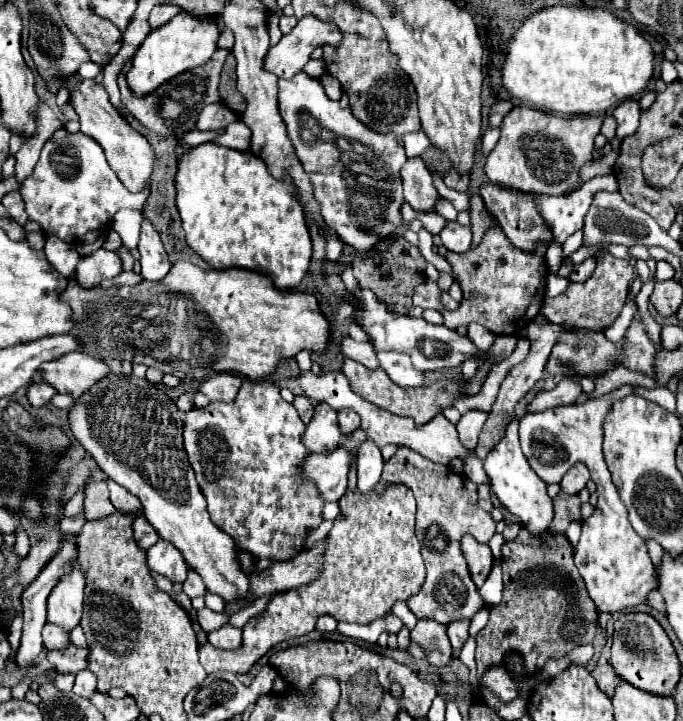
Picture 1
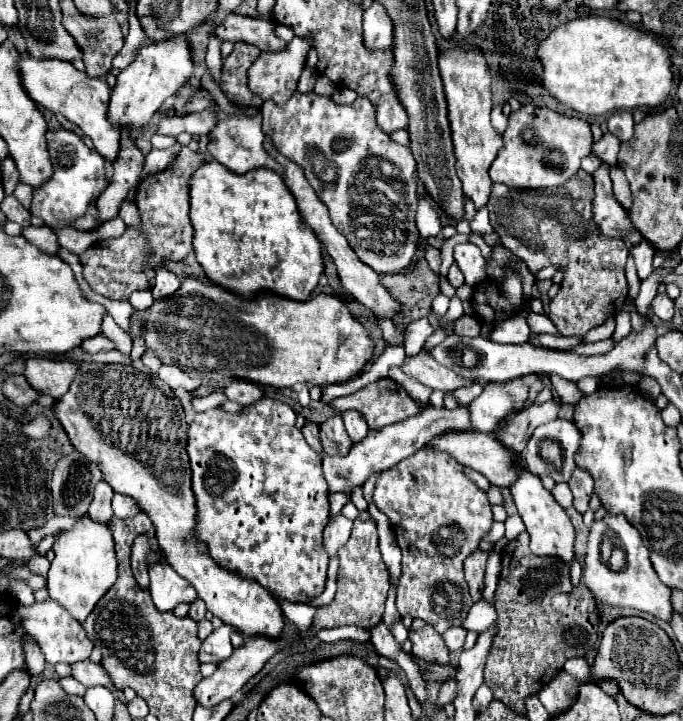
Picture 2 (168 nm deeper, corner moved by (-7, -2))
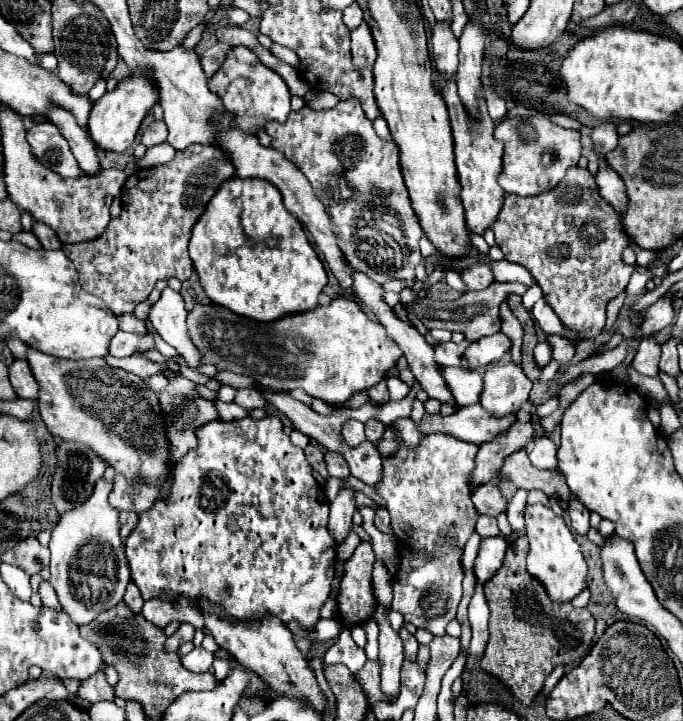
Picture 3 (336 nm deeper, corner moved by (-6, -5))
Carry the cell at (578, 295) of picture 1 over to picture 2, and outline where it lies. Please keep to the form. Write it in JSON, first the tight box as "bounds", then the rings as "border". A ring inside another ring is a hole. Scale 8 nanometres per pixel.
{"bounds":[487,170,629,336],"border":[[[579,170],[573,180],[565,182],[557,188],[545,190],[517,190],[505,184],[495,184],[491,198],[487,202],[489,222],[493,230],[499,234],[501,244],[511,250],[517,258],[521,258],[527,268],[545,268],[557,266],[563,272],[559,294],[551,300],[551,322],[557,326],[563,336],[585,336],[591,328],[603,324],[609,316],[617,314],[627,298],[627,280],[625,280],[625,262],[629,248],[621,238],[601,236],[597,232],[597,224],[593,224],[593,176],[585,170]]]}

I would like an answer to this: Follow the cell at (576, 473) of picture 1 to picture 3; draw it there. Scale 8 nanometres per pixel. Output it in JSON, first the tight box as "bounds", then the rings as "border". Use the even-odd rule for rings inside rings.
{"bounds":[568,495,590,535],"border":[[[574,495],[568,499],[568,517],[570,517],[570,525],[576,533],[580,535],[586,535],[588,529],[590,529],[590,523],[588,523],[588,509],[584,507],[584,503],[580,499],[576,499]]]}

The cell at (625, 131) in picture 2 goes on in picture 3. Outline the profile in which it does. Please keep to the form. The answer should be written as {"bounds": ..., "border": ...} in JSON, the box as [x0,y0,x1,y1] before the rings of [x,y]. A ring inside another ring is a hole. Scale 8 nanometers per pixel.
{"bounds":[592,121,620,153],"border":[[[610,121],[598,125],[598,127],[594,129],[594,133],[592,133],[594,145],[596,145],[600,151],[604,151],[604,153],[614,151],[616,145],[618,145],[618,139],[620,139],[620,135],[618,135],[618,131],[616,131],[616,125],[610,123]]]}

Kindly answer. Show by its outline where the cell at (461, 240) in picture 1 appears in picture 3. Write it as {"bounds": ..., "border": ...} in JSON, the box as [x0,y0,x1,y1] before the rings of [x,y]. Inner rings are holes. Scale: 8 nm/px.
{"bounds":[460,263,494,291],"border":[[[474,263],[466,269],[462,269],[460,277],[462,277],[464,285],[468,287],[468,291],[482,291],[484,287],[488,287],[494,281],[490,267],[482,265],[482,263]]]}

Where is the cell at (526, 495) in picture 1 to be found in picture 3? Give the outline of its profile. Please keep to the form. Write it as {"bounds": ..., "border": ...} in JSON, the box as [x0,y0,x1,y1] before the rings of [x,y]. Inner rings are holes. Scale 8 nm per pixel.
{"bounds":[526,503,586,601],"border":[[[542,503],[528,505],[526,507],[526,535],[530,541],[528,573],[536,575],[536,579],[544,583],[550,599],[572,601],[586,587],[586,561],[566,521]]]}

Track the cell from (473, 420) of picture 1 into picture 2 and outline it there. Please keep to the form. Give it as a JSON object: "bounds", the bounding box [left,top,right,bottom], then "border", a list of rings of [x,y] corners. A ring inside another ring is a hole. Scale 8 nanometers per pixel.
{"bounds":[469,378,529,432],"border":[[[523,378],[507,380],[501,384],[487,382],[483,392],[469,404],[471,422],[479,432],[493,432],[497,422],[509,412],[521,412],[525,408],[529,386]]]}

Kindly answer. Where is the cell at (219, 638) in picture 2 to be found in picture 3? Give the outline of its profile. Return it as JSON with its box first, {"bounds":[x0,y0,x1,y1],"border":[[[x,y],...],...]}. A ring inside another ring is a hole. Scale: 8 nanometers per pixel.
{"bounds":[182,647,216,673],"border":[[[194,647],[182,659],[184,659],[184,667],[190,667],[190,671],[194,671],[194,673],[202,673],[202,671],[208,671],[212,667],[216,653],[210,653],[204,647]]]}

